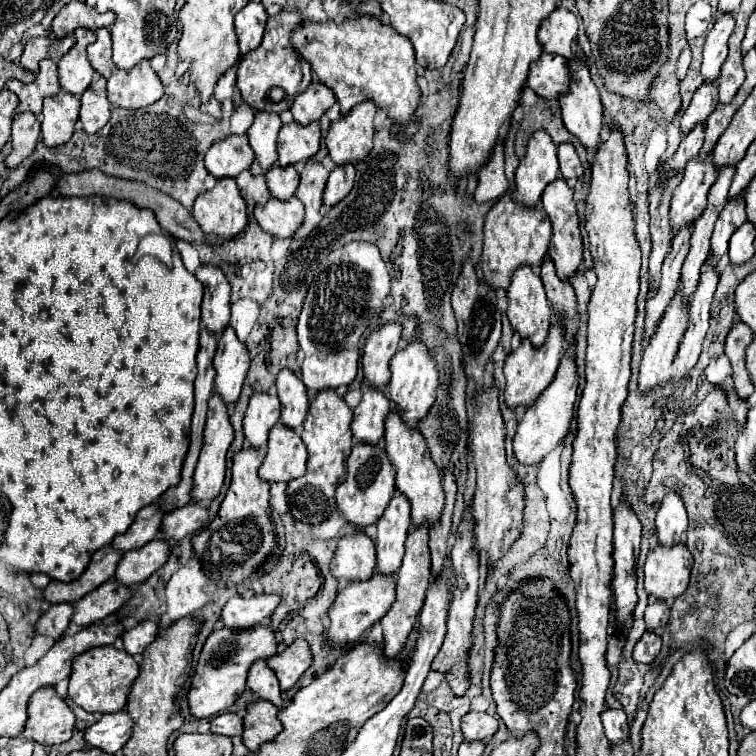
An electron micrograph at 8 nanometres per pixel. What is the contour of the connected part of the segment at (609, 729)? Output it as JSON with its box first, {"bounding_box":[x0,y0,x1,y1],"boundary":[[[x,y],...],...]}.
{"bounding_box":[602,710,628,742],"boundary":[[[604,710],[602,712],[602,724],[606,730],[606,738],[610,742],[622,742],[628,738],[628,722],[626,722],[626,712],[624,710]]]}

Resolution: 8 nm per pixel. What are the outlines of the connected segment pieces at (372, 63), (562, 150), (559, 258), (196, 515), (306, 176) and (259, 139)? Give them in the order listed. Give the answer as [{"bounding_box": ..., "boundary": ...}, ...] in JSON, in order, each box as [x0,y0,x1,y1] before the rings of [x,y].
[{"bounding_box":[292,16,422,126],"boundary":[[[372,16],[326,24],[304,20],[302,28],[294,30],[292,42],[300,56],[310,62],[318,80],[334,92],[342,114],[348,114],[360,102],[372,100],[380,110],[386,110],[394,124],[408,126],[412,122],[422,98],[422,90],[416,82],[414,46],[406,36],[394,32],[392,26]]]},{"bounding_box":[558,144,582,180],"boundary":[[[572,144],[558,146],[558,160],[560,160],[560,174],[564,180],[582,176],[582,162]]]},{"bounding_box":[542,178,584,280],"boundary":[[[560,178],[560,180],[554,180],[554,184],[548,184],[546,186],[546,192],[542,196],[542,206],[552,222],[552,242],[554,248],[550,246],[550,258],[554,256],[554,266],[556,266],[556,272],[562,280],[568,280],[572,278],[578,268],[582,266],[584,258],[582,258],[582,250],[584,250],[584,244],[582,244],[582,234],[580,234],[580,218],[578,218],[578,212],[576,212],[576,202],[572,200],[572,190],[568,188],[568,184]]]},{"bounding_box":[162,502,210,542],"boundary":[[[190,502],[182,508],[176,508],[166,514],[166,520],[162,520],[164,536],[172,542],[182,540],[188,534],[196,534],[210,522],[210,510],[200,506],[198,502]]]},{"bounding_box":[294,160,328,238],"boundary":[[[308,160],[302,174],[300,174],[300,186],[296,192],[296,198],[306,206],[306,216],[302,226],[298,228],[294,238],[302,238],[308,236],[322,220],[322,192],[328,180],[328,170],[324,168],[322,162],[314,162]]]},{"bounding_box":[248,112,282,176],"boundary":[[[256,112],[254,124],[248,128],[250,146],[256,154],[250,172],[254,176],[266,176],[266,172],[276,164],[276,136],[282,128],[278,114]]]}]

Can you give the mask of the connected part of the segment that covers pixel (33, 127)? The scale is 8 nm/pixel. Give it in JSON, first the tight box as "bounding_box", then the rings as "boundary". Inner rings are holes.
{"bounding_box":[6,112,40,168],"boundary":[[[22,112],[14,116],[12,122],[12,152],[6,158],[8,168],[16,168],[22,160],[26,160],[40,138],[40,120],[32,112]]]}

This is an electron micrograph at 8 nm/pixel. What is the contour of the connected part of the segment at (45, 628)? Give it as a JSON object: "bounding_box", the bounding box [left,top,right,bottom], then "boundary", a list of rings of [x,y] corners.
{"bounding_box":[36,604,74,638],"boundary":[[[52,604],[42,618],[36,624],[36,634],[46,634],[52,638],[62,638],[62,634],[66,632],[68,624],[72,622],[72,614],[74,614],[74,606],[72,604]]]}

